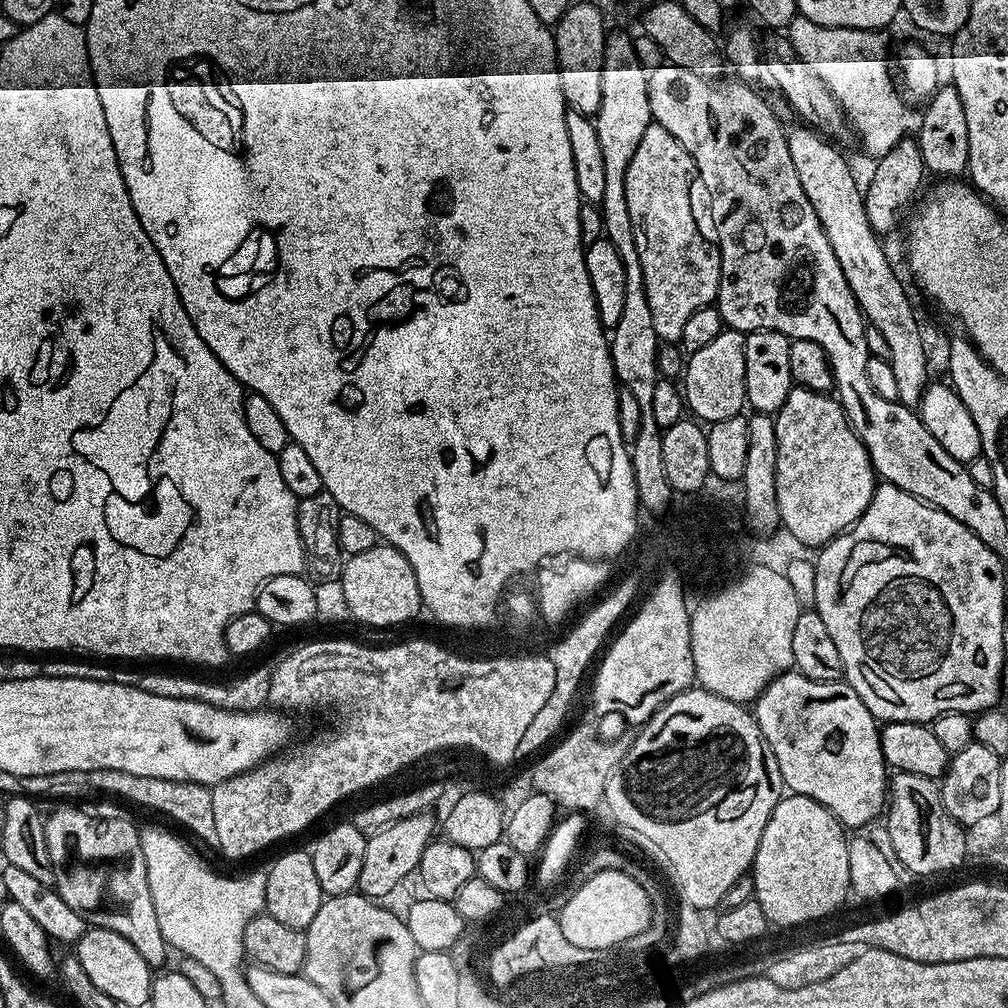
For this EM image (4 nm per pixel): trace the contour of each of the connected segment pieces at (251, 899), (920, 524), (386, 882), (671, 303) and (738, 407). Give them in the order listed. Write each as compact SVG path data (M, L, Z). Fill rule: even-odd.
M144 828L140 833L140 845L142 854L146 858L146 878L150 882L150 898L154 898L154 912L158 914L158 926L162 929L162 938L168 943L169 949L180 951L181 957L189 956L194 958L194 962L202 962L202 966L208 967L214 978L220 980L220 1000L232 1000L238 1006L244 1004L253 1005L256 1002L254 990L250 988L250 982L246 975L246 957L244 955L244 935L246 934L246 922L250 922L255 916L261 915L265 911L264 899L266 898L266 875L263 871L256 872L253 876L240 876L235 880L232 876L219 876L216 872L211 872L178 837L172 832L167 832L164 828Z
M887 482L876 485L870 506L860 515L859 520L846 532L840 533L819 549L815 557L816 577L814 578L814 594L816 602L814 611L826 622L826 630L830 630L830 638L834 638L834 646L838 646L838 654L842 654L844 680L855 690L858 698L870 710L877 721L893 724L894 722L910 722L911 724L928 724L937 720L947 712L967 712L979 714L997 707L996 699L1000 696L1000 671L1004 668L1004 568L1005 561L971 532L958 518L950 518L942 510L933 508L931 504L906 494L898 486Z
M431 811L419 812L410 818L402 818L402 822L394 822L382 830L378 830L374 835L368 837L366 842L366 854L362 854L362 871L358 873L358 882L356 888L359 893L371 898L380 898L378 896L388 896L408 875L415 873L420 867L420 859L426 850L426 846L431 844L434 839L434 833L437 831L438 820L432 817Z
M658 123L646 126L646 134L642 134L642 142L638 142L638 150L634 150L634 158L630 158L630 167L626 169L626 207L630 209L638 262L642 262L646 299L660 342L679 342L690 314L716 303L720 285L720 248L716 245L711 223L700 225L692 209L692 183L695 185L697 180L696 163L682 142L678 142L670 130L662 130Z
M725 327L724 331L714 338L714 342L702 346L702 350L691 353L683 365L682 391L687 411L697 421L709 425L734 418L745 411L746 401L746 350L744 349L745 333L734 328Z

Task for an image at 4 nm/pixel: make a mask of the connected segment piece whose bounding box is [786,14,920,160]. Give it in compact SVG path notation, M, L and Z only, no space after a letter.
M799 14L789 24L786 34L795 52L814 69L843 107L851 129L861 137L860 142L871 159L884 157L897 142L919 131L920 116L913 116L900 98L893 75L892 78L889 75L891 67L884 35L869 29L822 27Z

